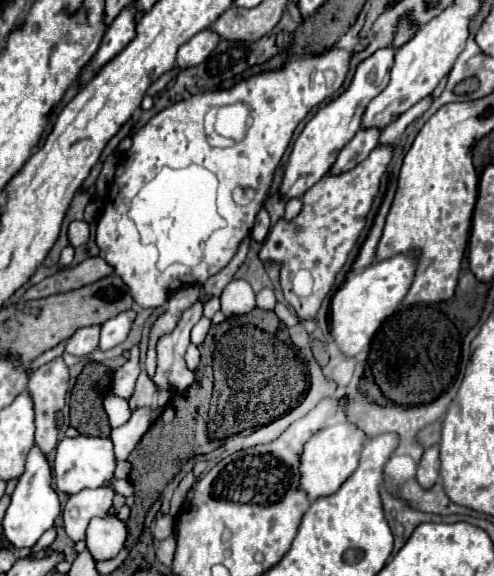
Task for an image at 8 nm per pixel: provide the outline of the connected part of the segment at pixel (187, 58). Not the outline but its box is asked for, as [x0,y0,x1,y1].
[178,28,220,68]

